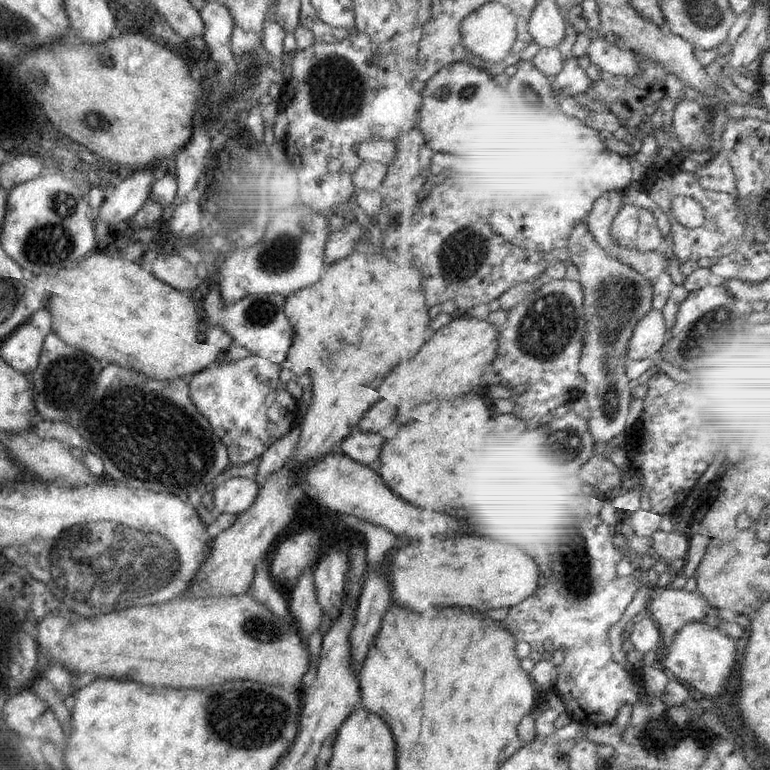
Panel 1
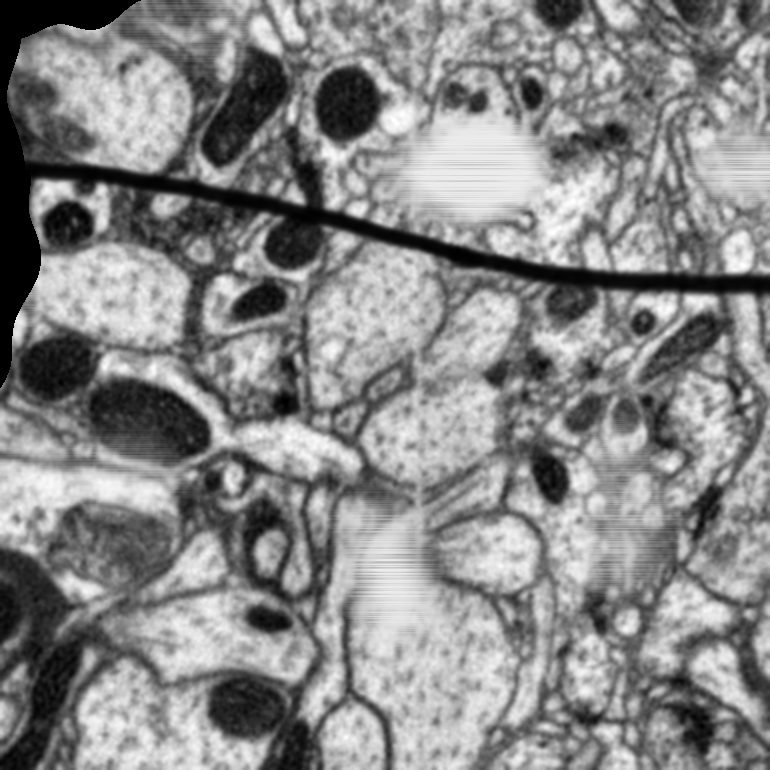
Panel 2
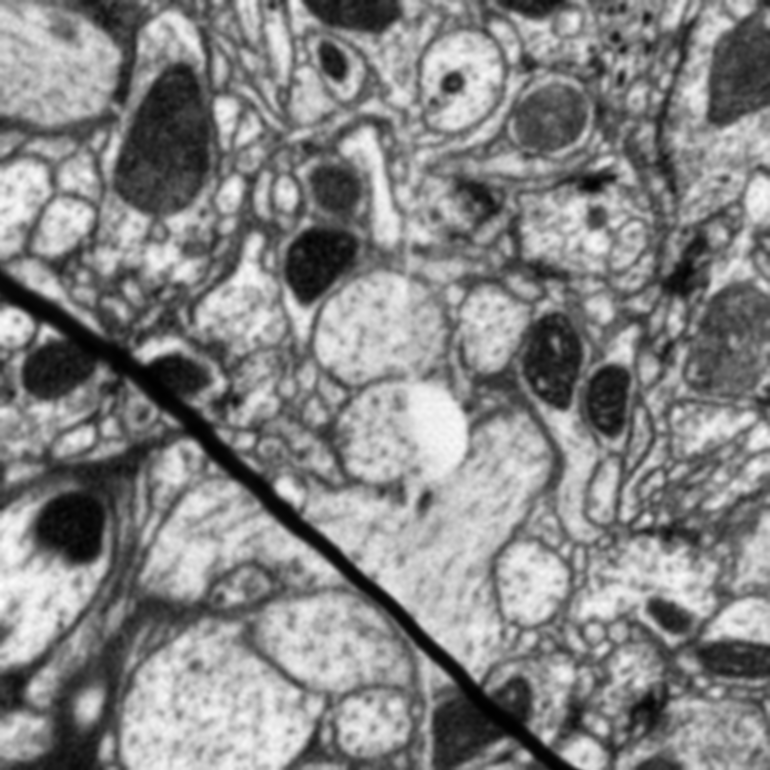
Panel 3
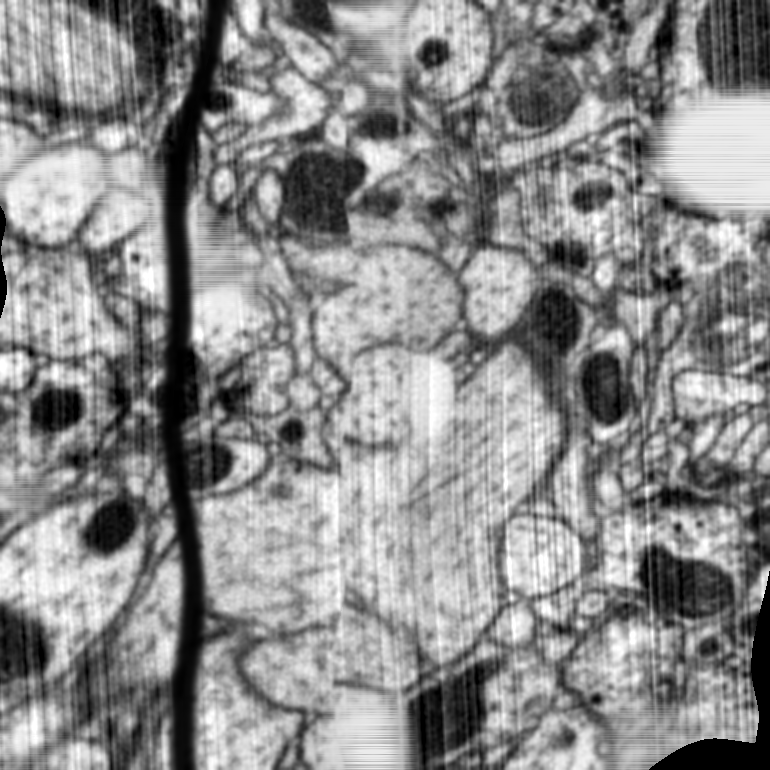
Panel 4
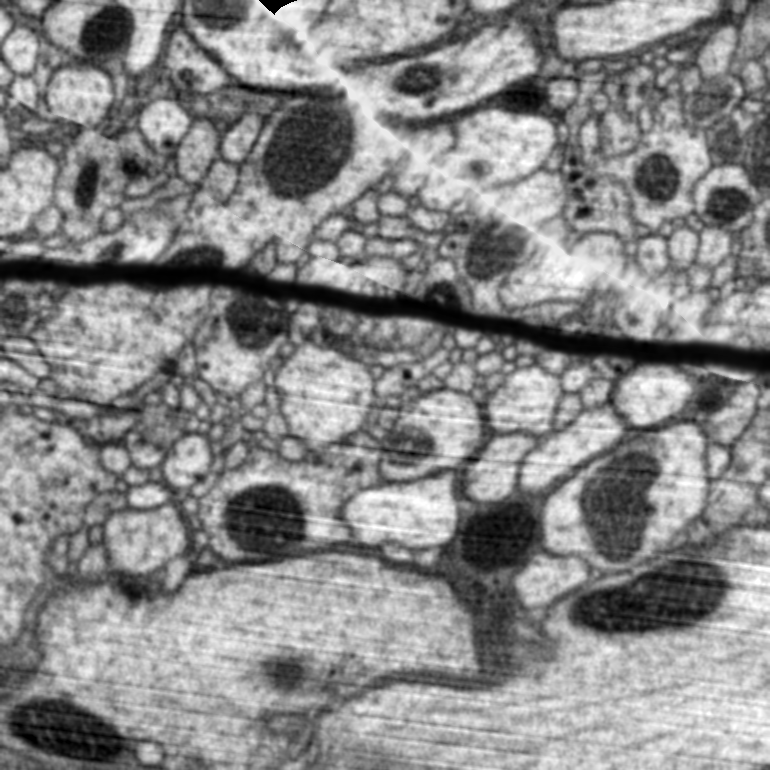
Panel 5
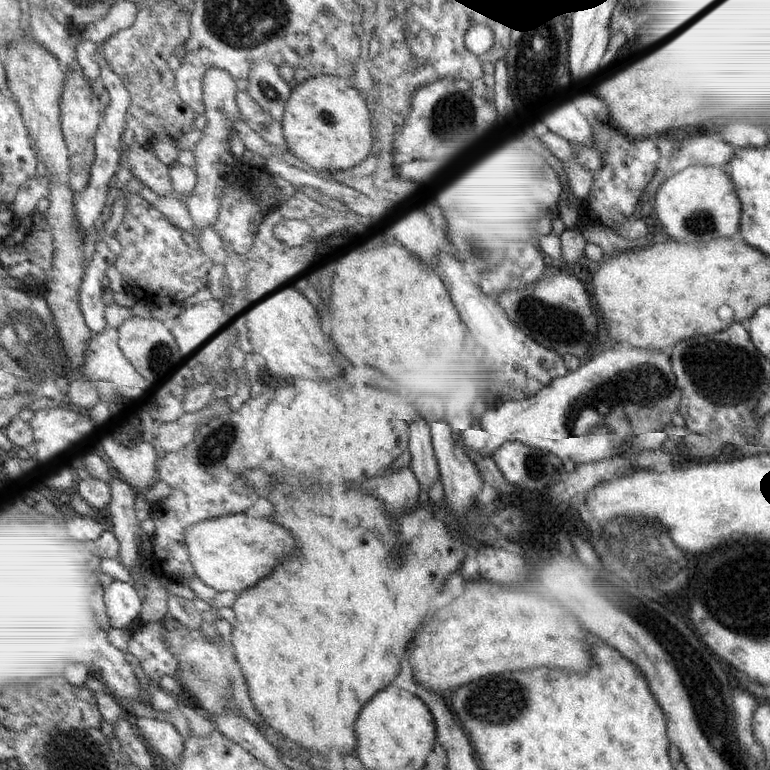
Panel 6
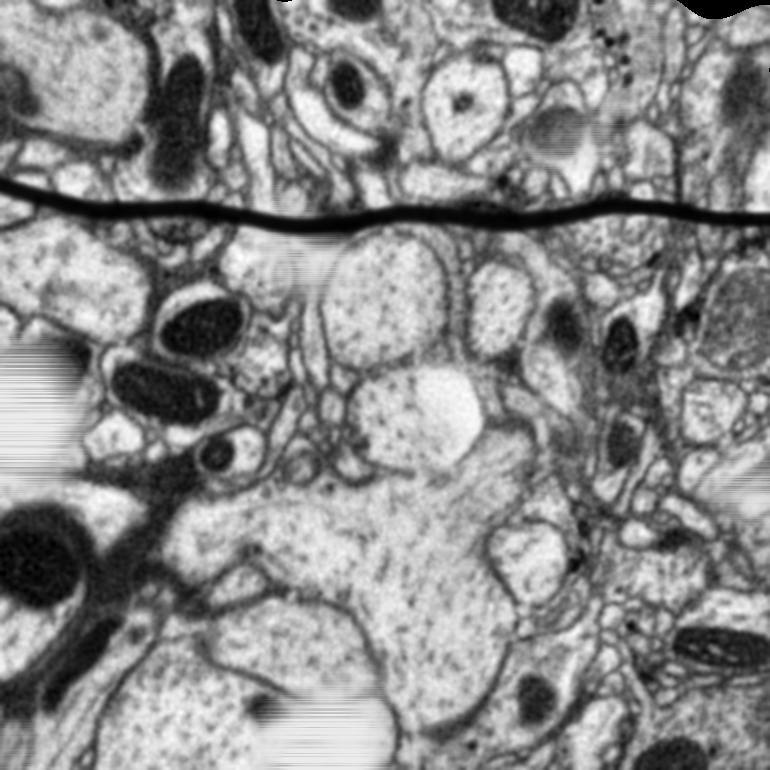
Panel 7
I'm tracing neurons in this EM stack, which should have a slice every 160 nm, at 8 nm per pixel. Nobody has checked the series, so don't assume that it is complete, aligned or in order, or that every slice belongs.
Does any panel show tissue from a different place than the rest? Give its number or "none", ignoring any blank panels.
5

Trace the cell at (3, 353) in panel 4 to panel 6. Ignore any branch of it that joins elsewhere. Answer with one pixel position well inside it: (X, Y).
(767, 329)

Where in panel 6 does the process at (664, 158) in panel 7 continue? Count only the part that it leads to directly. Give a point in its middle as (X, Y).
(151, 173)

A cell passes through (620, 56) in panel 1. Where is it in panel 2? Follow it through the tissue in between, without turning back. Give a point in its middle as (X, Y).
(551, 3)

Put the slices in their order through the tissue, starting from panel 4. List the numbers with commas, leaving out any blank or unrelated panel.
4, 3, 7, 6, 2, 1

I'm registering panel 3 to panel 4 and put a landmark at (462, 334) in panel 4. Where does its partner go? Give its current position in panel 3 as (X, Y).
(463, 361)

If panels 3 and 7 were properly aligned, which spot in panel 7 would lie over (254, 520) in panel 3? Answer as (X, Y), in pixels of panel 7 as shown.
(238, 531)

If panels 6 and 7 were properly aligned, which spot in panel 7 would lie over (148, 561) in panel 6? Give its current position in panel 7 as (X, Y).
(597, 577)

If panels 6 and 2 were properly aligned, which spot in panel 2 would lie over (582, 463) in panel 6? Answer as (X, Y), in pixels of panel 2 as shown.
(171, 465)

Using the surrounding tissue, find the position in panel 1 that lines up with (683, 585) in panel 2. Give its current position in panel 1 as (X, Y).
(694, 596)

